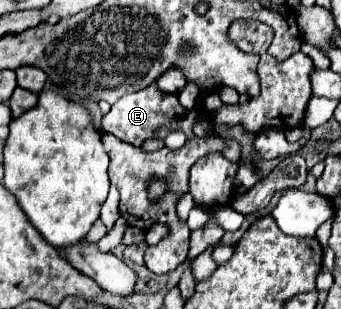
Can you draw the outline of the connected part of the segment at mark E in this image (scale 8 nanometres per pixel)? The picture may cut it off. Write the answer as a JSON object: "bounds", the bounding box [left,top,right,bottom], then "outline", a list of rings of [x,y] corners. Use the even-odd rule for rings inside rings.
{"bounds":[102,83,182,145],"outline":[[[156,83],[152,87],[146,87],[144,91],[136,91],[132,95],[124,95],[118,99],[110,113],[102,117],[102,127],[104,131],[112,133],[114,137],[132,143],[132,145],[142,145],[146,137],[156,137],[156,131],[162,127],[168,127],[172,123],[178,123],[182,117],[178,117],[178,95],[174,93],[164,93],[158,89]]]}

